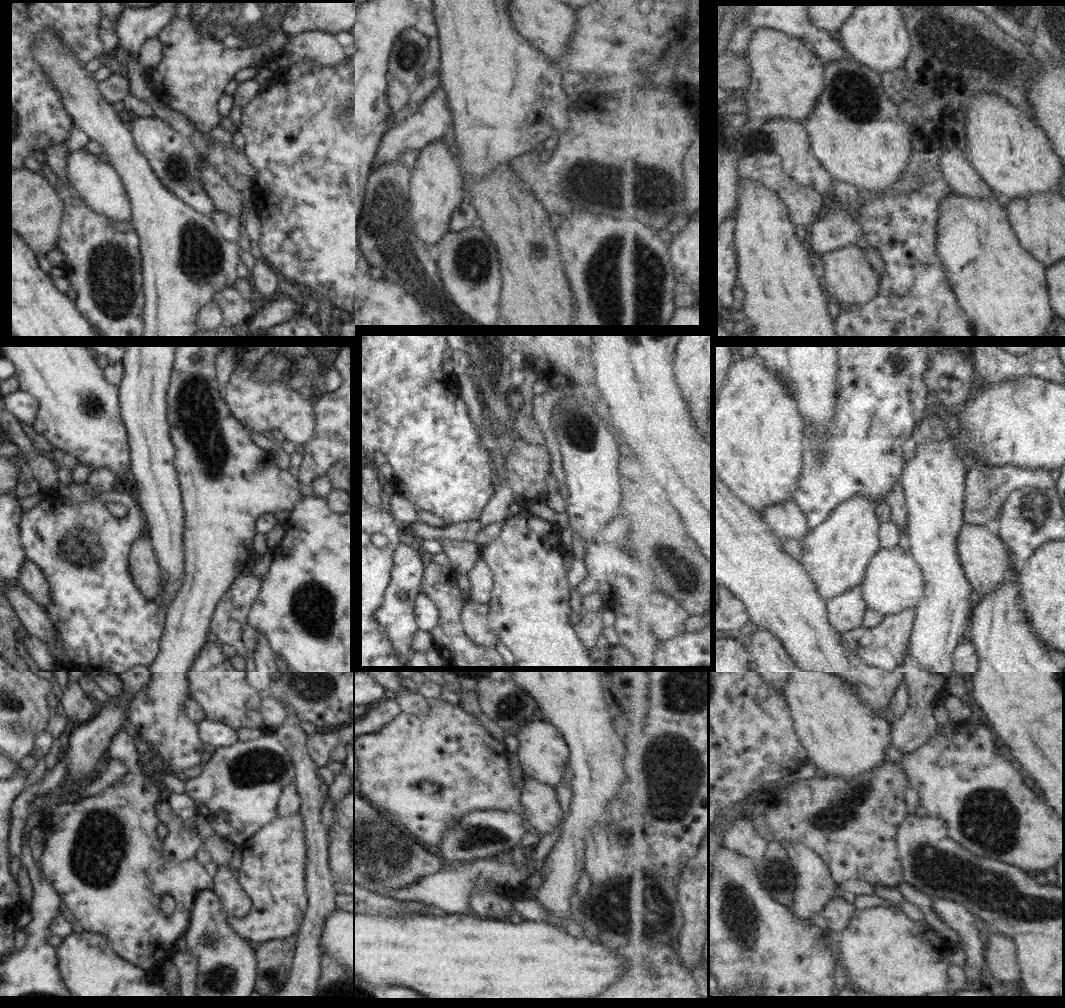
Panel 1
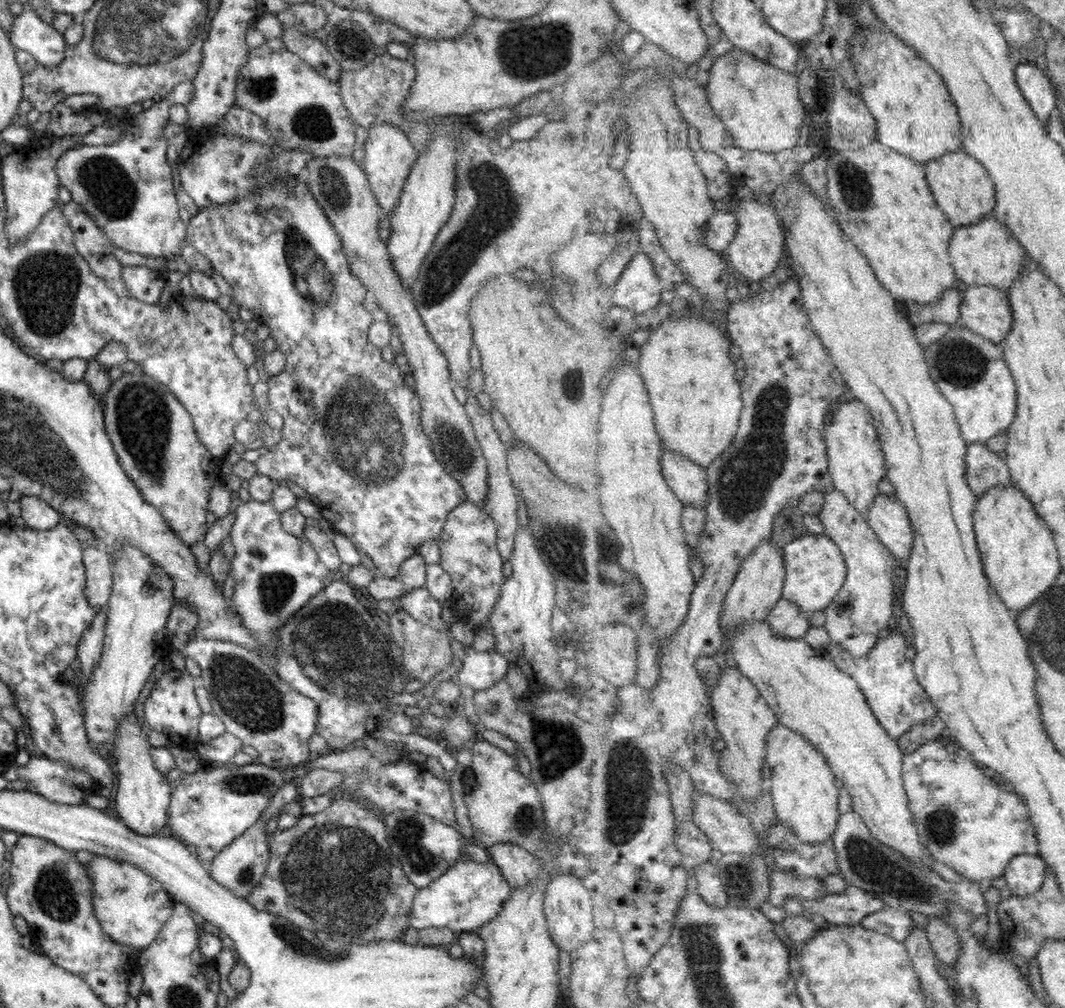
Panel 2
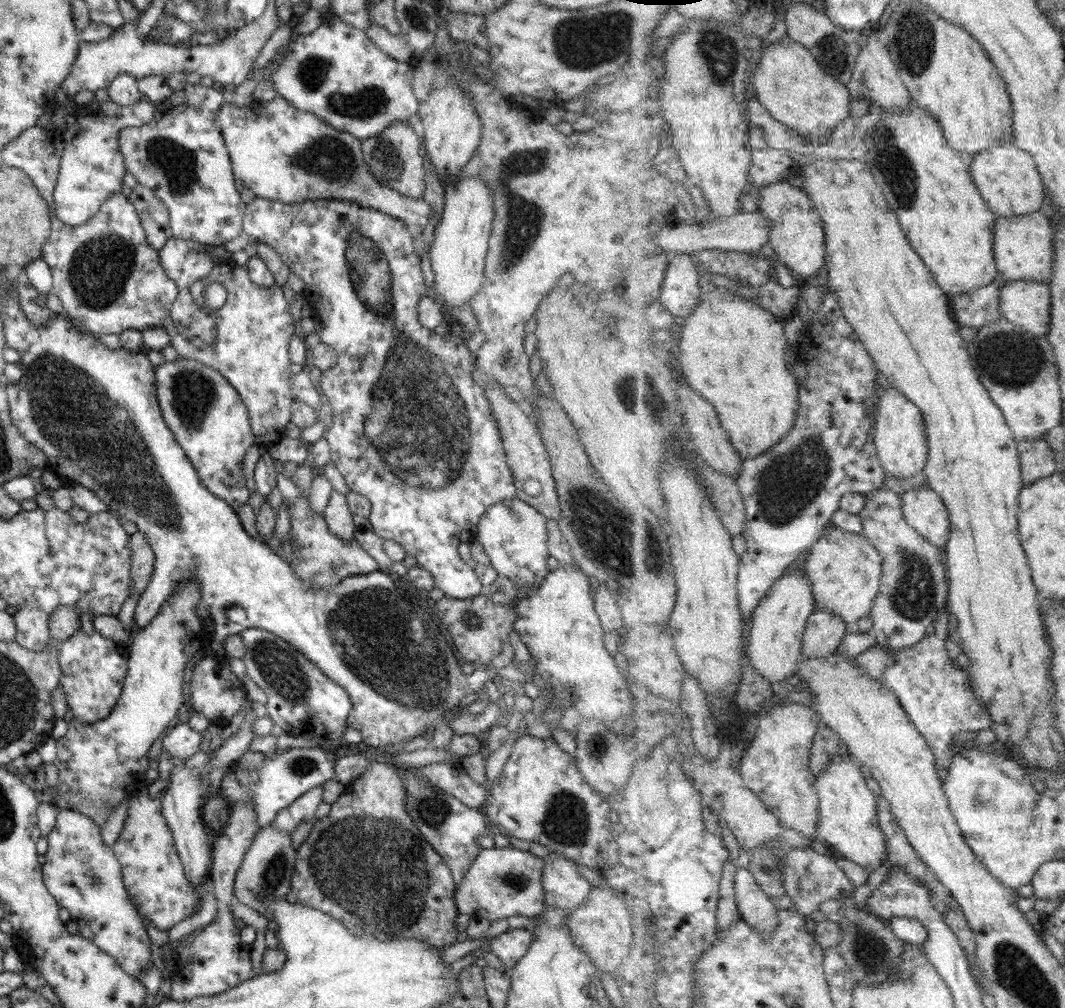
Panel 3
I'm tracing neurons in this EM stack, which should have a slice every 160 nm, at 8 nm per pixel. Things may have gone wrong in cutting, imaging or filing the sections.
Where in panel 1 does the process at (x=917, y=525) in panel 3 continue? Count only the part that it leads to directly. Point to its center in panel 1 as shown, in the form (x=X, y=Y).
(x=988, y=562)

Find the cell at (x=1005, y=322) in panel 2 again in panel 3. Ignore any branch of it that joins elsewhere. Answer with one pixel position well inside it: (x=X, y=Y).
(x=1027, y=304)

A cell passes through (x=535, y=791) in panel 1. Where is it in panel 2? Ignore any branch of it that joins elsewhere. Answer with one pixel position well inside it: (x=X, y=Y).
(x=520, y=869)

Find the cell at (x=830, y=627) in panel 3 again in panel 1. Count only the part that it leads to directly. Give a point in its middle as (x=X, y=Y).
(x=847, y=613)

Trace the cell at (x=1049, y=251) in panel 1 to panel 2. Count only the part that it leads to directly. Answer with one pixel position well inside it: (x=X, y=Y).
(x=964, y=188)

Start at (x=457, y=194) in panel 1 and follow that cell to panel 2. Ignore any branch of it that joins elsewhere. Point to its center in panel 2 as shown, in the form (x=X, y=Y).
(x=389, y=158)

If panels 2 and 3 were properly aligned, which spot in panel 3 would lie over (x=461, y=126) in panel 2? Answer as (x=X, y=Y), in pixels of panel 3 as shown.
(x=521, y=117)

